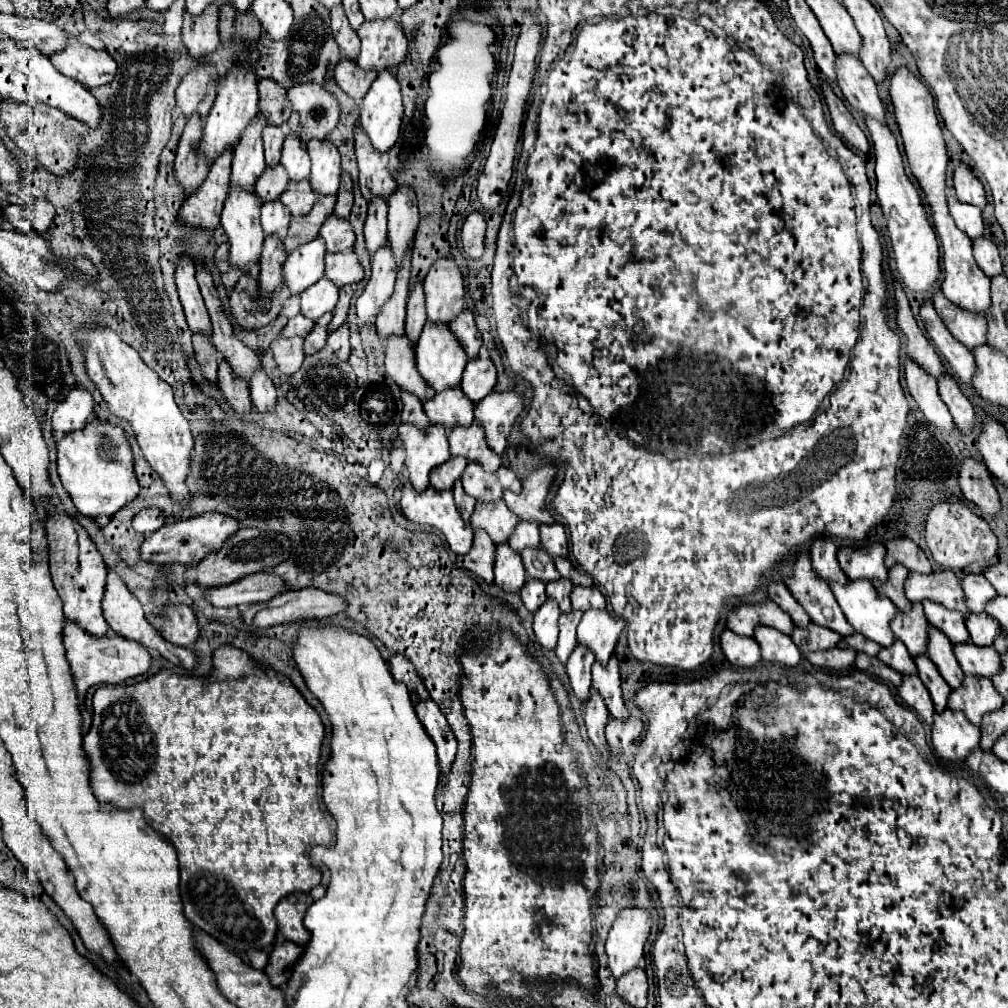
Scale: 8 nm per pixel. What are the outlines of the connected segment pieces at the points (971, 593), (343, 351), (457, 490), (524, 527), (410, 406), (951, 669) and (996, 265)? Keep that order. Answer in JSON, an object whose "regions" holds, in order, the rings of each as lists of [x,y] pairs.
{"regions":[[[[969,574],[969,576],[965,576],[961,586],[963,586],[965,596],[967,596],[967,606],[975,614],[985,612],[987,602],[991,602],[997,596],[995,588],[981,574]]],[[[343,324],[341,328],[337,328],[335,332],[329,334],[327,348],[333,350],[339,360],[347,360],[349,358],[351,344],[349,344],[349,328],[347,328],[347,324]]],[[[457,482],[457,484],[455,484],[453,494],[455,494],[455,504],[457,504],[457,510],[459,510],[461,518],[467,522],[467,520],[471,518],[473,510],[475,510],[475,500],[471,500],[471,496],[467,496],[467,494],[463,492],[461,482]]],[[[519,522],[515,526],[515,534],[511,534],[511,540],[509,540],[509,546],[521,554],[525,548],[539,548],[539,530],[537,530],[537,524],[523,524]]],[[[403,392],[401,400],[403,400],[401,422],[409,422],[409,424],[415,424],[419,430],[427,430],[429,420],[423,412],[423,404],[419,404],[419,400],[415,400],[415,396],[411,396],[409,392]]],[[[931,628],[931,648],[929,648],[929,658],[935,662],[935,666],[939,668],[941,676],[945,678],[945,682],[955,690],[963,684],[963,670],[953,654],[953,644],[947,640],[947,636],[943,636],[943,632],[939,632],[937,628]]],[[[987,238],[975,240],[975,242],[973,242],[973,256],[975,256],[975,260],[977,260],[977,266],[979,266],[989,278],[993,278],[993,276],[997,276],[997,274],[1003,272],[1003,268],[1001,268],[1001,258],[999,258],[999,250],[997,250],[997,246],[995,246],[991,240],[987,240]]]]}

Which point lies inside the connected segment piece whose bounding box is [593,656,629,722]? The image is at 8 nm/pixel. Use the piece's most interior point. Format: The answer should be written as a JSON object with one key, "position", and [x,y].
{"position":[606,682]}

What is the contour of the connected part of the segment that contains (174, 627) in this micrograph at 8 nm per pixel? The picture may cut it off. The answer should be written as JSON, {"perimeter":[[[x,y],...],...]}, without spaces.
{"perimeter":[[[183,604],[167,608],[167,616],[163,616],[163,620],[149,620],[149,622],[153,626],[159,626],[159,634],[175,646],[193,648],[193,644],[199,638],[197,618],[193,610]]]}

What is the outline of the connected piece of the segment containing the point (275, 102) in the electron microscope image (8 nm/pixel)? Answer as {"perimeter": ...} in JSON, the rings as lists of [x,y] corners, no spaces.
{"perimeter":[[[259,80],[257,92],[259,92],[259,110],[269,118],[267,122],[273,126],[283,124],[289,118],[285,88],[279,88],[279,84],[273,84],[271,80]]]}

